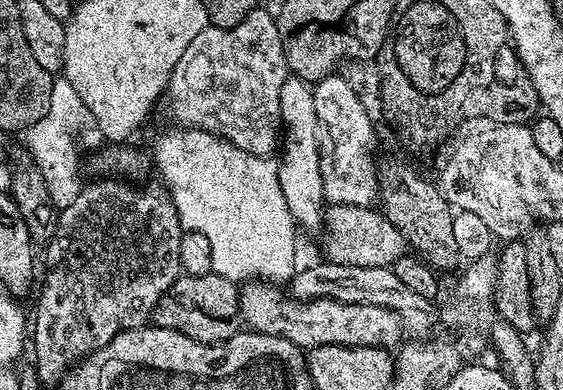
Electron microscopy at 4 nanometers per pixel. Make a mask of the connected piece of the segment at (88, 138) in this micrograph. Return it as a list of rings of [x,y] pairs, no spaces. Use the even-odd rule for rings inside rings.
[[[63,76],[53,79],[50,94],[50,108],[41,119],[25,129],[24,138],[31,154],[31,161],[40,169],[43,180],[50,190],[52,204],[59,210],[70,206],[77,198],[82,187],[78,180],[78,156],[76,154],[76,136],[82,135],[82,142],[90,152],[99,149],[105,141],[96,118],[80,99],[76,89]]]

